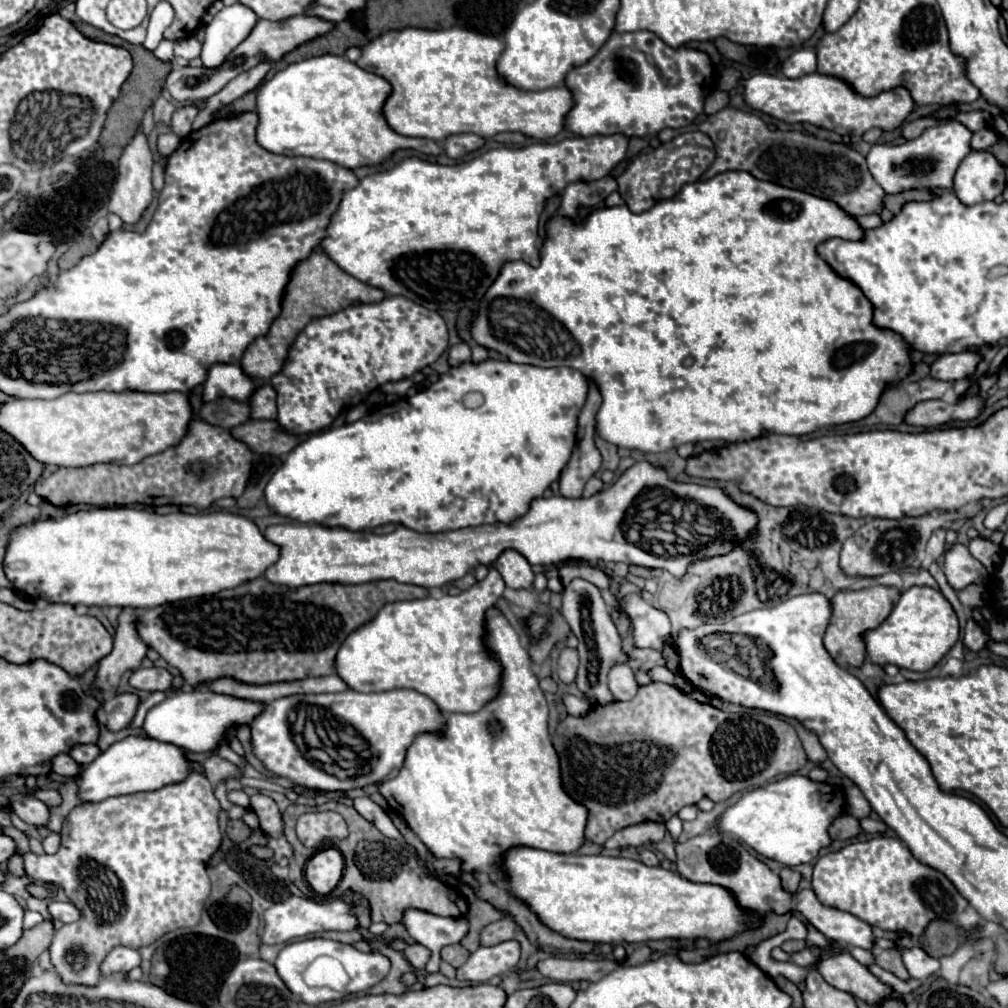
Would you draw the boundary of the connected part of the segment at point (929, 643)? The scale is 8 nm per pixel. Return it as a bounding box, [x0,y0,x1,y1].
[862,587,960,671]

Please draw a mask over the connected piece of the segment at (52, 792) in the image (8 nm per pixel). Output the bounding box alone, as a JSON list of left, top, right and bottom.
[34,789,62,807]

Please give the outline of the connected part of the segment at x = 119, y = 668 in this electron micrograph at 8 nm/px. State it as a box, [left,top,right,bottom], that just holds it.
[92,609,148,693]

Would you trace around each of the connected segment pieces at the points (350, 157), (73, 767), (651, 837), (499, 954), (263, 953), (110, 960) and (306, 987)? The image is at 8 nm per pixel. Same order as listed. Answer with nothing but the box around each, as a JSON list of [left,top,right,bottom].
[[256,55,442,169],[52,753,80,777],[604,823,666,849],[456,941,520,983],[258,943,282,963],[100,945,140,975],[274,939,390,1005]]

